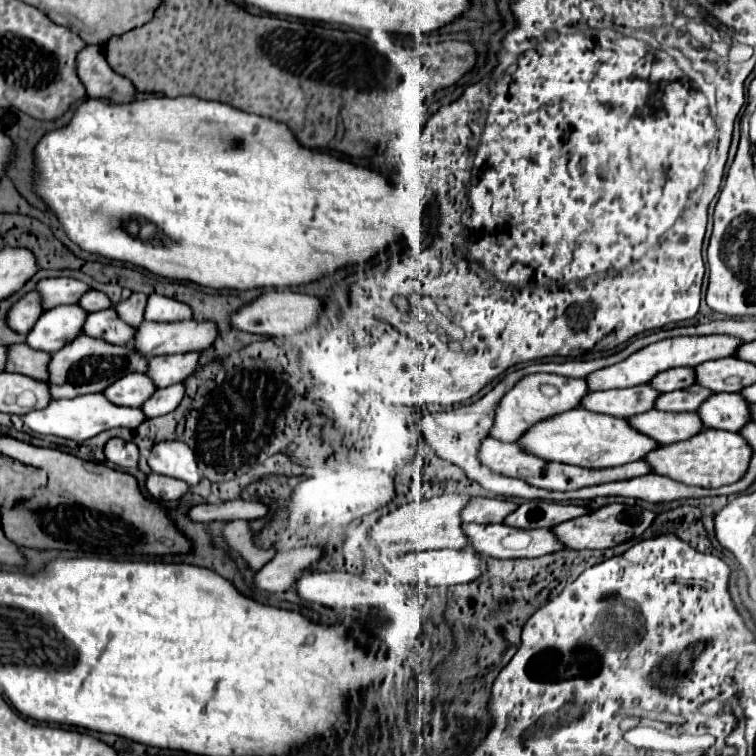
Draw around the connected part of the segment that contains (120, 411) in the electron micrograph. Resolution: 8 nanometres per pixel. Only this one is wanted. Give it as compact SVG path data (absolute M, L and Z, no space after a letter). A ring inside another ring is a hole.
M85 394L71 400L53 400L45 410L33 410L21 418L37 434L53 434L53 436L71 438L71 440L87 440L97 436L103 430L119 428L119 426L137 428L141 422L145 422L145 414L141 414L139 408L115 406L103 394Z

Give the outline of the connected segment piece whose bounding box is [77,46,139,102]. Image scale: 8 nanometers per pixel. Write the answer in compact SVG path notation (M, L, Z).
M87 46L79 52L77 72L91 98L131 102L139 94L129 78L121 78L111 70L111 66L105 62L105 50L101 46Z

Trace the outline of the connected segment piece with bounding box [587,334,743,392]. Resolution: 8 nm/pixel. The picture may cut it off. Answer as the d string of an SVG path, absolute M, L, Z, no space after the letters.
M715 334L715 336L679 336L679 338L669 338L669 340L661 340L655 344L645 346L643 350L637 350L635 354L631 354L627 360L613 364L609 368L597 370L593 374L587 376L587 384L589 388L595 390L611 390L611 388L633 388L639 384L649 384L651 378L655 378L659 372L669 370L669 368L677 368L677 366L699 366L701 362L707 360L719 360L719 358L729 358L735 354L737 346L741 346L743 340L741 338L733 338L727 334Z

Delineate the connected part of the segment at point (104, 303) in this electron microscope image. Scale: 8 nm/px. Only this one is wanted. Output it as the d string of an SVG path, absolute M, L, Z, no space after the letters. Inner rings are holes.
M89 290L81 300L79 300L79 306L87 312L97 312L97 310L105 310L105 308L113 308L109 296L105 292L99 292L99 290Z

